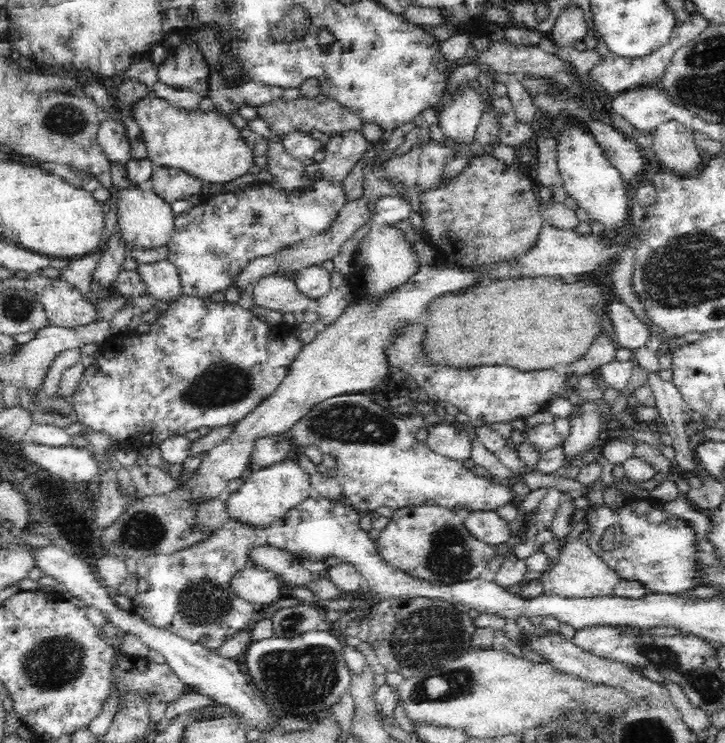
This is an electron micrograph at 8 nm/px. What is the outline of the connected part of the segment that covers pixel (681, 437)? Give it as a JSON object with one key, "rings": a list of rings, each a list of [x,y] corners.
{"rings":[[[655,372],[648,374],[648,385],[655,396],[655,406],[660,417],[666,422],[668,433],[674,439],[674,453],[676,466],[684,473],[693,472],[695,465],[694,446],[690,446],[691,432],[687,429],[687,411],[680,389],[674,381],[662,380]]]}

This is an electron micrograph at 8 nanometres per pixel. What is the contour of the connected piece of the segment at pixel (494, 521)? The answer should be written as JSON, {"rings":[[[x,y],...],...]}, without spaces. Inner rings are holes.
{"rings":[[[495,511],[464,515],[464,523],[474,537],[491,545],[506,544],[512,538],[510,526]]]}

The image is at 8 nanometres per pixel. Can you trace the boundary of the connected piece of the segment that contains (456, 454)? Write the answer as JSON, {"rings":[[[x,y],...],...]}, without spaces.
{"rings":[[[434,424],[429,428],[425,444],[432,453],[450,458],[455,462],[468,462],[472,457],[472,434],[456,426]]]}

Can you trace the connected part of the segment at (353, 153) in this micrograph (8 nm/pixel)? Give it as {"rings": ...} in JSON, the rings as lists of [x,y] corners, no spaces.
{"rings":[[[362,131],[342,132],[330,137],[329,142],[324,144],[325,159],[315,165],[319,169],[319,176],[326,182],[343,184],[352,168],[364,158],[362,154],[368,148]]]}

